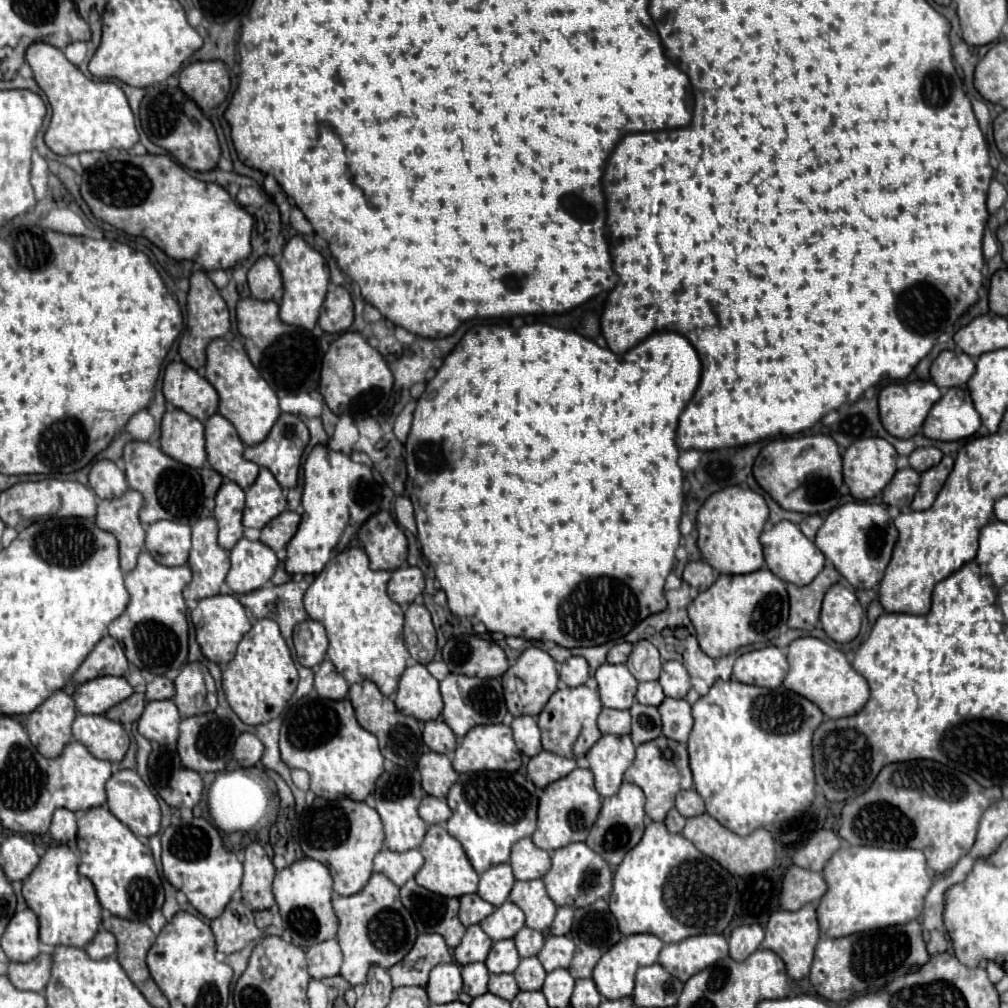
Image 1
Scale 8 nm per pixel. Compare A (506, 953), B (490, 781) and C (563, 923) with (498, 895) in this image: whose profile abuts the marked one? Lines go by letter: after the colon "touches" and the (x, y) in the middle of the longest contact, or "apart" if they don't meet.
A: apart
B: touches (492, 866)
C: apart

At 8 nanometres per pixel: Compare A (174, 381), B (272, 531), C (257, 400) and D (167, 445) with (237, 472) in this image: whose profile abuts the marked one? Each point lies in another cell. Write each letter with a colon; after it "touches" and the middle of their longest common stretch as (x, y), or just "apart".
A: touches (210, 416)
B: apart
C: touches (233, 426)
D: touches (204, 442)

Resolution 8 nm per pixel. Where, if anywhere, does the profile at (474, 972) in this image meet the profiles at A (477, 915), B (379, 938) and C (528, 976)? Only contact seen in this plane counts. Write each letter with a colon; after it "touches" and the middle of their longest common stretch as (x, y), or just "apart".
A: apart
B: apart
C: apart

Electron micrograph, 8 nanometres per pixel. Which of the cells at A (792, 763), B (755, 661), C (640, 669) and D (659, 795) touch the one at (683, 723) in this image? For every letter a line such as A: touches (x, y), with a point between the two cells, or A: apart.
A: touches (689, 735)
B: apart
C: apart
D: touches (674, 740)

